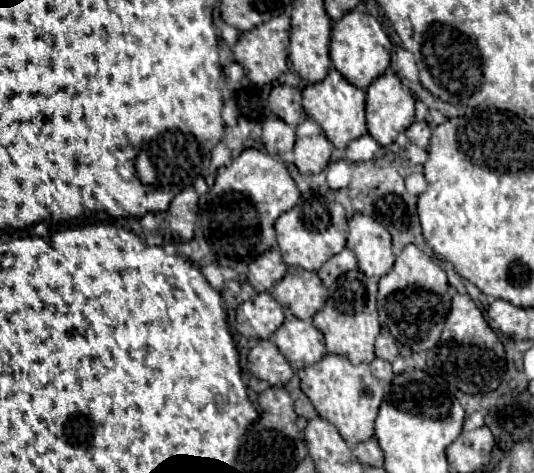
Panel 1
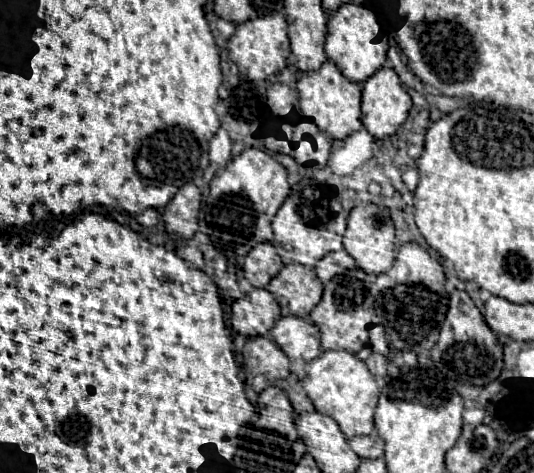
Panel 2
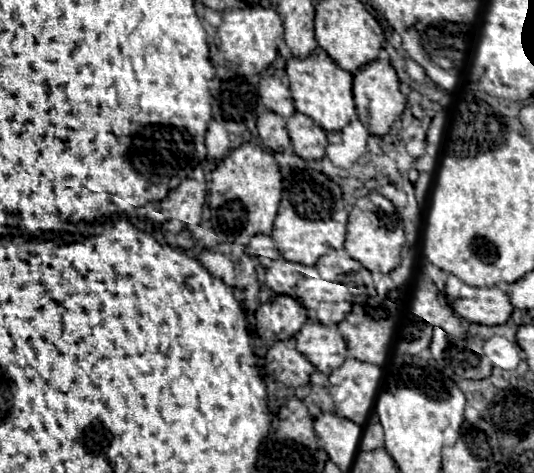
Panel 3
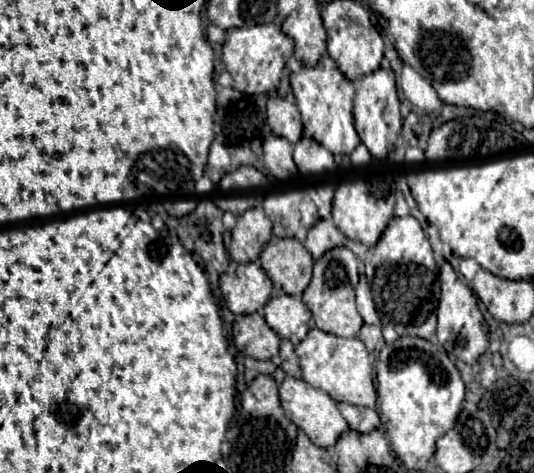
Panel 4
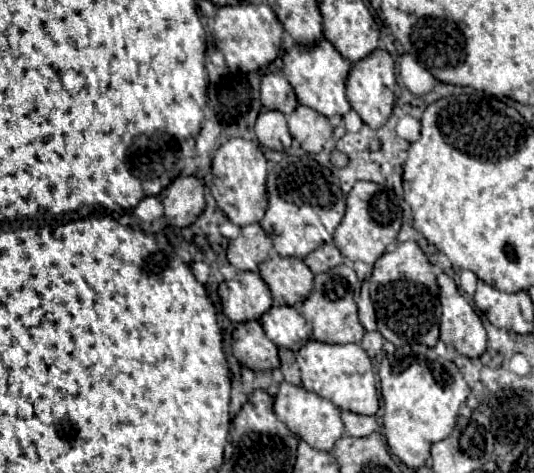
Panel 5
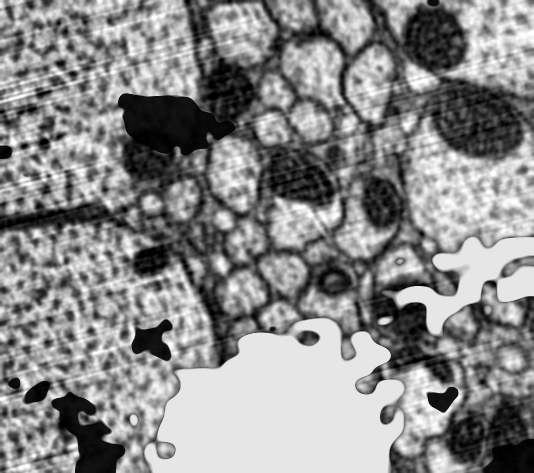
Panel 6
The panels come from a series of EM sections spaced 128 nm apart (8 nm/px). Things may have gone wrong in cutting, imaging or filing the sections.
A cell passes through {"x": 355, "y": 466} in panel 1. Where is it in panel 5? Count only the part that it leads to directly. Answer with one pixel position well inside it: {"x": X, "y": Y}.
{"x": 316, "y": 420}

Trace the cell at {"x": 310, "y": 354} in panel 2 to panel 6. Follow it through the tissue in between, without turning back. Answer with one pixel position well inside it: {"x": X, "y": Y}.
{"x": 280, "y": 319}

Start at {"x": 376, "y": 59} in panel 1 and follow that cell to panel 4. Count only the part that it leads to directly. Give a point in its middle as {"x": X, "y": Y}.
{"x": 357, "y": 46}

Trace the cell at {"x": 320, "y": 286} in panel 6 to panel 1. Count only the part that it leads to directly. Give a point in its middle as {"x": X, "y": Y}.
{"x": 349, "y": 323}

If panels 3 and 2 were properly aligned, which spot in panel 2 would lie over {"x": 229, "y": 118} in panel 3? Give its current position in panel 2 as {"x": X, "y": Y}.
{"x": 232, "y": 120}

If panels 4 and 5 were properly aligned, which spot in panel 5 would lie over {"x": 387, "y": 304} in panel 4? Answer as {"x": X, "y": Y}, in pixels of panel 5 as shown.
{"x": 390, "y": 319}

